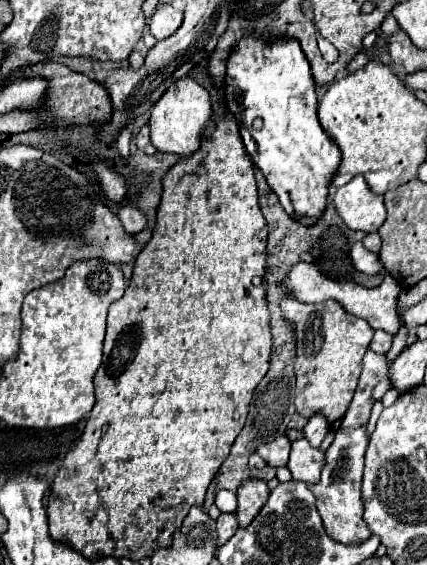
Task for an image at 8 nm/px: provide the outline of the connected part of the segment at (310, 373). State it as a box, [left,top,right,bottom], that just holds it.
[282,300,374,422]

